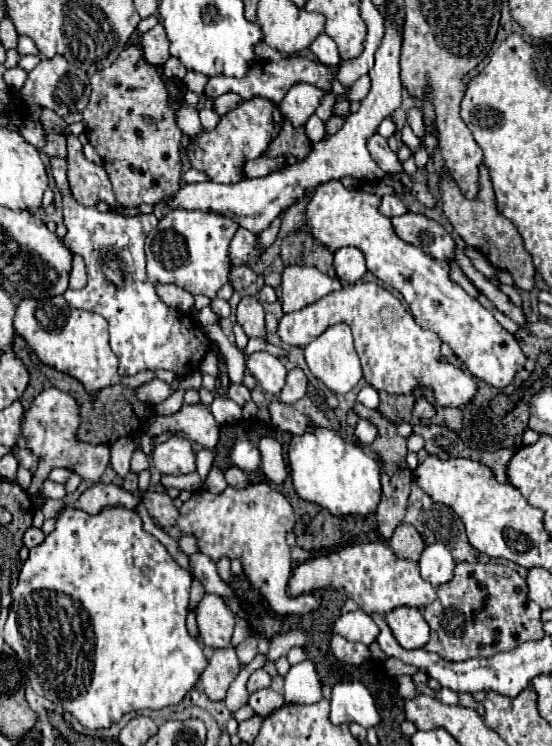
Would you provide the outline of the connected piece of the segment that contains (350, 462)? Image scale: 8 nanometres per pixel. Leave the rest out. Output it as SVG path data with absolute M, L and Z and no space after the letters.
M310 423L304 435L294 435L288 447L290 477L296 493L312 501L332 515L360 515L366 517L378 507L380 489L380 467L376 459L366 455L362 447L346 443L336 431Z

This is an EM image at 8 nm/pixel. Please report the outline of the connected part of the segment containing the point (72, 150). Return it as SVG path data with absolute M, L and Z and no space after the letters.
M74 135L68 137L68 183L74 199L82 205L90 207L102 199L112 209L122 207L114 197L114 191L104 167L94 165L84 157L82 145Z

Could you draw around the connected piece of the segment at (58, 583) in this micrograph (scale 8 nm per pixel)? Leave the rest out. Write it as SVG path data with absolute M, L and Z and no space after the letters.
M68 507L66 511L60 513L56 521L56 529L30 551L28 561L24 563L18 585L12 589L12 605L10 605L10 615L4 625L4 641L18 653L22 661L28 663L28 677L32 683L32 689L50 699L52 703L60 703L66 711L70 711L84 727L88 729L108 729L114 723L120 721L122 715L130 711L140 711L140 709L162 709L168 705L178 705L184 695L196 685L198 677L208 665L208 659L204 655L204 649L196 637L188 633L186 627L186 615L188 615L188 595L190 595L190 583L192 583L192 573L178 567L176 561L168 555L166 547L152 537L150 533L144 531L142 519L138 513L128 511L126 507L104 507L98 515L88 515L80 509Z

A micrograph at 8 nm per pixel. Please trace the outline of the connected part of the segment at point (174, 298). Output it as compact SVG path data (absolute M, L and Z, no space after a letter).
M156 285L156 293L168 307L182 313L190 311L190 307L194 305L194 297L184 289L176 289L176 285Z

